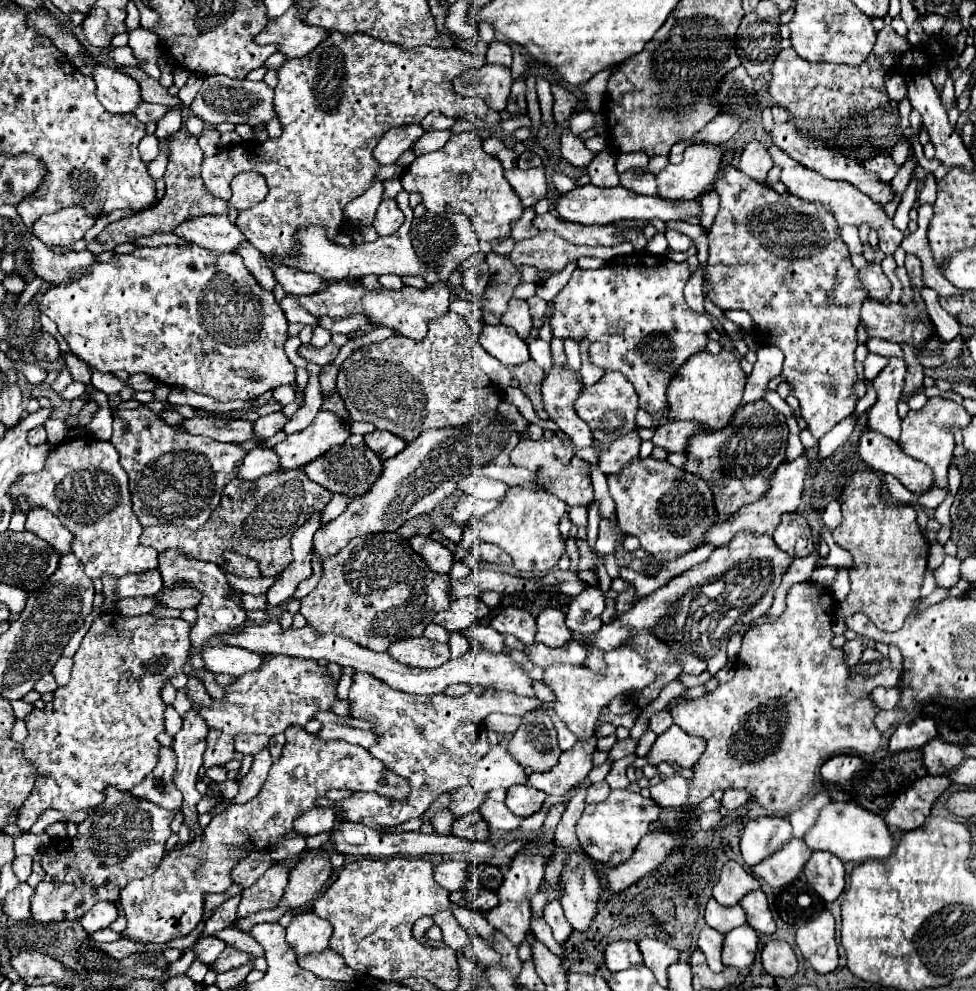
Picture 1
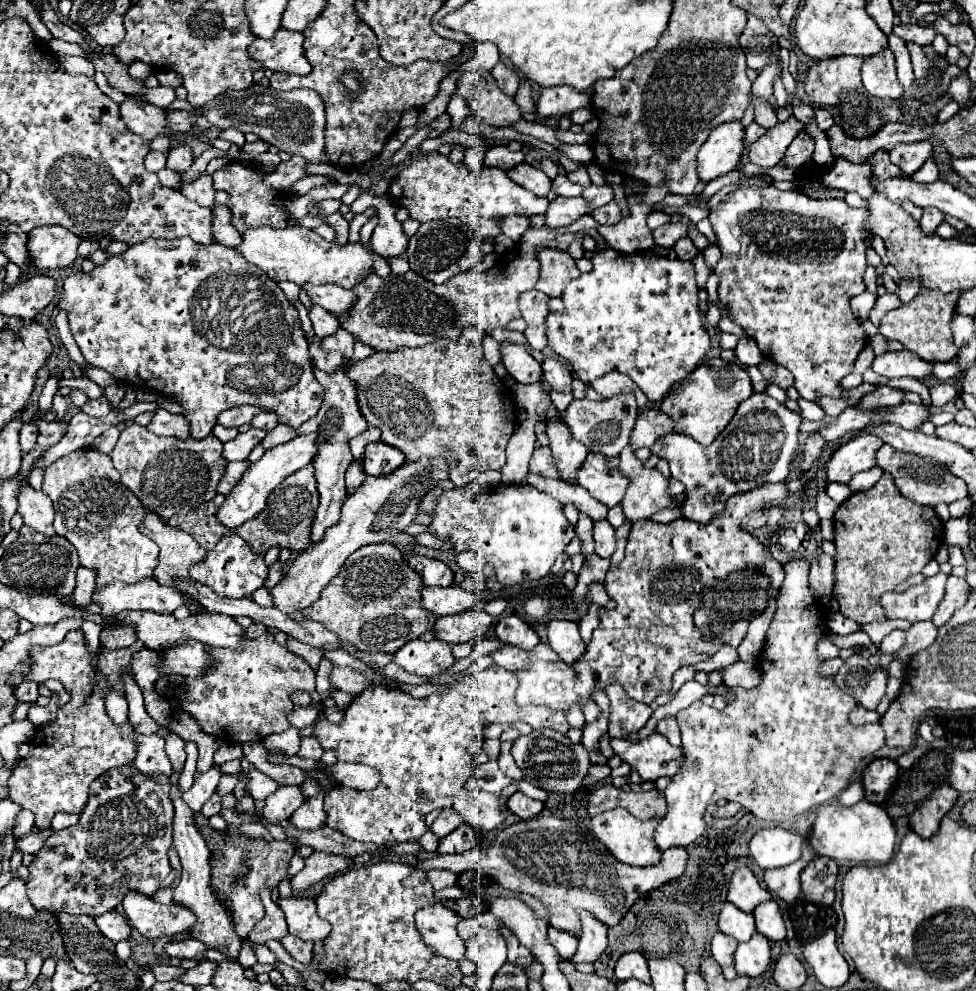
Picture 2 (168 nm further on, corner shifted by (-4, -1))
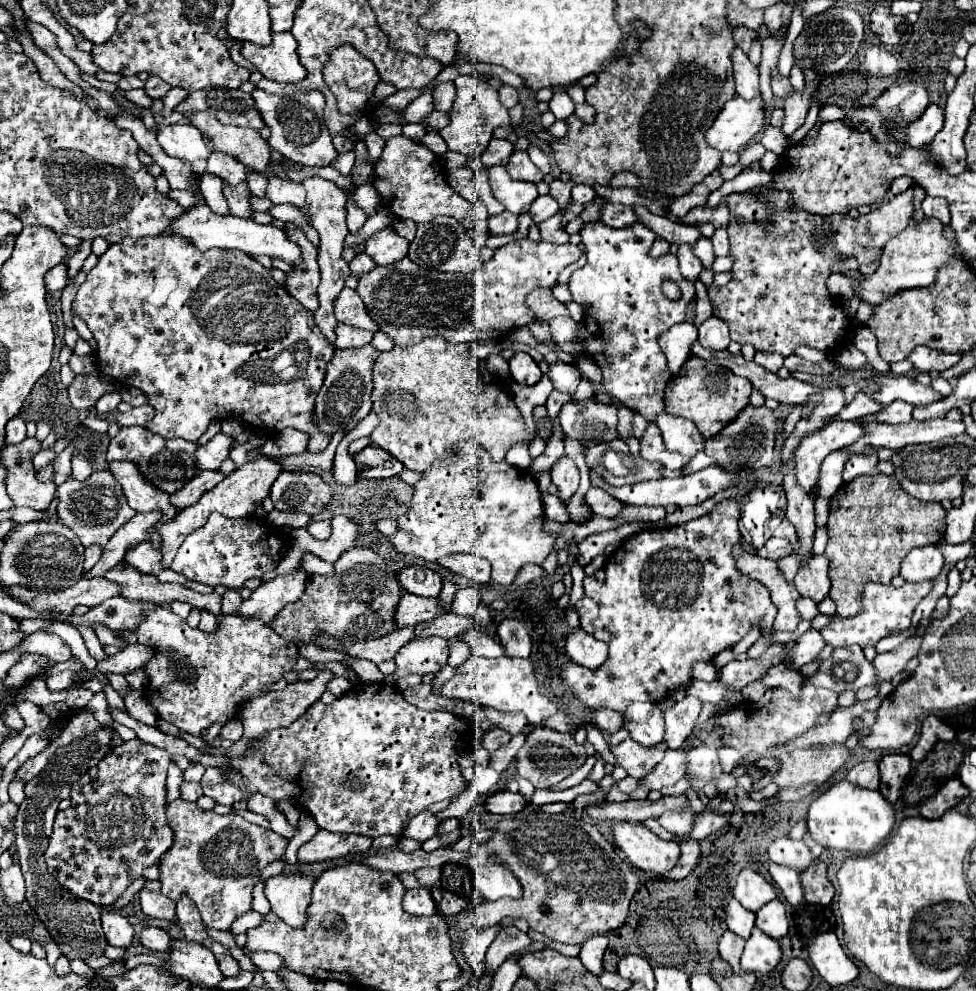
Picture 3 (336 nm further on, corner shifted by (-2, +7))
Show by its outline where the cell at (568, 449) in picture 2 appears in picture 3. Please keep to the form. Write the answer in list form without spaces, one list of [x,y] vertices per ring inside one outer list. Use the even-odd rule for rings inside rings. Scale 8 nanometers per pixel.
[[[562,457],[554,467],[552,467],[552,483],[558,487],[558,499],[568,505],[570,497],[576,493],[578,483],[580,483],[580,473],[570,457]]]

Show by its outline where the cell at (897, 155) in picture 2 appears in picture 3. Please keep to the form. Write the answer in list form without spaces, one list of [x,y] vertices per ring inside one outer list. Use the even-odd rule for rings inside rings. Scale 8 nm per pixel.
[[[936,103],[928,105],[928,109],[924,111],[924,115],[908,125],[908,145],[912,147],[924,147],[930,145],[930,141],[936,137],[936,133],[942,129],[944,125],[944,109],[938,107]]]

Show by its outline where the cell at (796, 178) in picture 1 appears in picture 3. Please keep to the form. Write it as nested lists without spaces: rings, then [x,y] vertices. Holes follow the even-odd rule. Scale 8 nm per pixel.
[[[926,217],[922,223],[916,223],[912,219],[908,229],[904,229],[900,235],[896,235],[892,241],[888,241],[884,245],[882,257],[878,261],[880,263],[878,269],[870,277],[864,277],[854,285],[854,295],[862,303],[878,305],[878,303],[882,303],[882,299],[894,295],[898,289],[926,287],[926,285],[934,283],[938,265],[942,265],[942,261],[948,261],[950,257],[960,257],[960,251],[958,251],[958,245],[952,245],[950,241],[946,241],[942,237],[940,221]]]

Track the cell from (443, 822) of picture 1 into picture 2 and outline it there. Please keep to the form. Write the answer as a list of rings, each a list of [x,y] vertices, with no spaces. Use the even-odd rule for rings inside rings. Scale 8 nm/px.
[[[426,831],[426,833],[420,837],[420,845],[422,845],[422,849],[428,851],[428,853],[434,853],[434,851],[438,849],[438,841],[440,841],[440,837],[434,835],[432,831]]]

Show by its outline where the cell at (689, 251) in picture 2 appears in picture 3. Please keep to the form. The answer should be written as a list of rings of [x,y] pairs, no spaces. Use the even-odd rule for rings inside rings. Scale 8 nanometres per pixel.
[[[680,245],[678,247],[678,261],[680,261],[682,277],[686,277],[688,281],[696,283],[696,279],[700,277],[700,271],[702,271],[702,263],[694,257],[690,245]]]

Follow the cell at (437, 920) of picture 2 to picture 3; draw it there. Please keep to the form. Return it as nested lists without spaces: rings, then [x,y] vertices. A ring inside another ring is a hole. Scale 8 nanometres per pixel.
[[[426,887],[420,889],[408,889],[404,893],[404,911],[410,915],[434,915],[434,899]]]

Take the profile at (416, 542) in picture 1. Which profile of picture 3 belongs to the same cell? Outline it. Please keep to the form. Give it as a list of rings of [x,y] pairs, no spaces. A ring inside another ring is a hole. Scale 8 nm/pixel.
[[[406,567],[398,575],[398,583],[404,591],[420,597],[438,597],[442,591],[442,579],[438,573],[424,567]]]

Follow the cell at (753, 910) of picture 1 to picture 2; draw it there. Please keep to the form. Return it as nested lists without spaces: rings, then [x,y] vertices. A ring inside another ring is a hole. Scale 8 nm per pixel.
[[[764,901],[754,909],[756,929],[770,941],[782,941],[786,937],[786,927],[778,911],[776,901]]]

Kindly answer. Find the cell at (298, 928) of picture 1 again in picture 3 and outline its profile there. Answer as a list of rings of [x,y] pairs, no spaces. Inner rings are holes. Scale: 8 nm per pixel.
[[[280,873],[270,877],[264,885],[264,895],[272,905],[272,913],[292,927],[302,927],[306,923],[314,881],[312,875],[302,873]]]

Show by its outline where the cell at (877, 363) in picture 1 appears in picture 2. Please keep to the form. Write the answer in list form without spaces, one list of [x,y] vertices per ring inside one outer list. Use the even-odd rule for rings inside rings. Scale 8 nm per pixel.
[[[902,349],[902,351],[888,351],[884,355],[878,355],[872,363],[872,371],[888,379],[904,377],[904,375],[924,379],[930,375],[930,363],[916,357],[912,351]]]

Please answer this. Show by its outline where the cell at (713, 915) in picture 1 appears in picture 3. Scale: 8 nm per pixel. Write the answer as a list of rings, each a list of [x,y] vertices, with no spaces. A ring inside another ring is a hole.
[[[736,899],[730,901],[728,913],[726,913],[726,925],[732,933],[748,939],[750,931],[754,929],[754,919],[756,919],[756,915],[752,911],[744,909]]]

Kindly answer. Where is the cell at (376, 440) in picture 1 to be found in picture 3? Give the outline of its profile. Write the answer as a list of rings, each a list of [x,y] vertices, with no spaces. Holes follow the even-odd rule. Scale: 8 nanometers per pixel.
[[[368,445],[360,453],[356,453],[354,461],[358,467],[358,477],[366,479],[396,477],[404,469],[404,465],[398,459],[390,457],[384,449],[378,449],[376,445]]]

